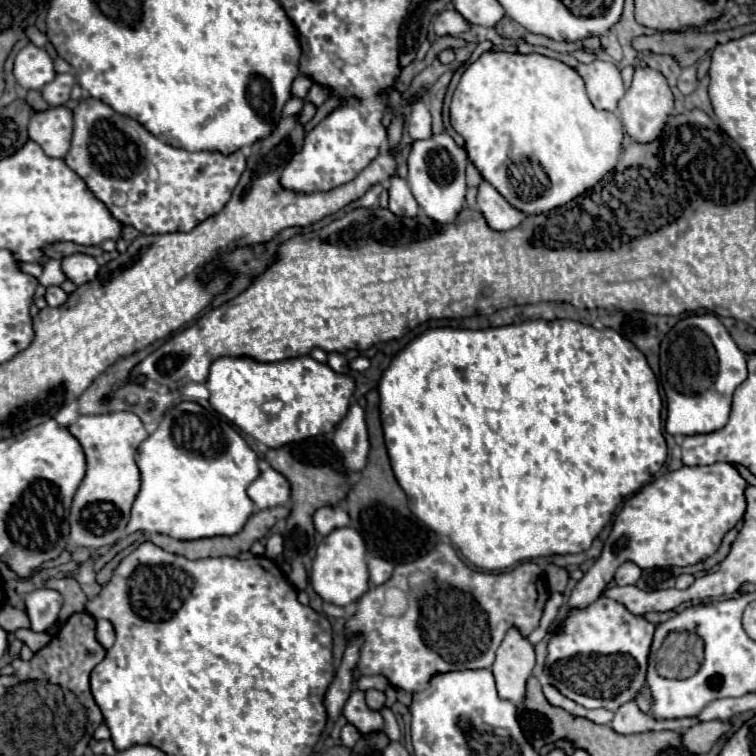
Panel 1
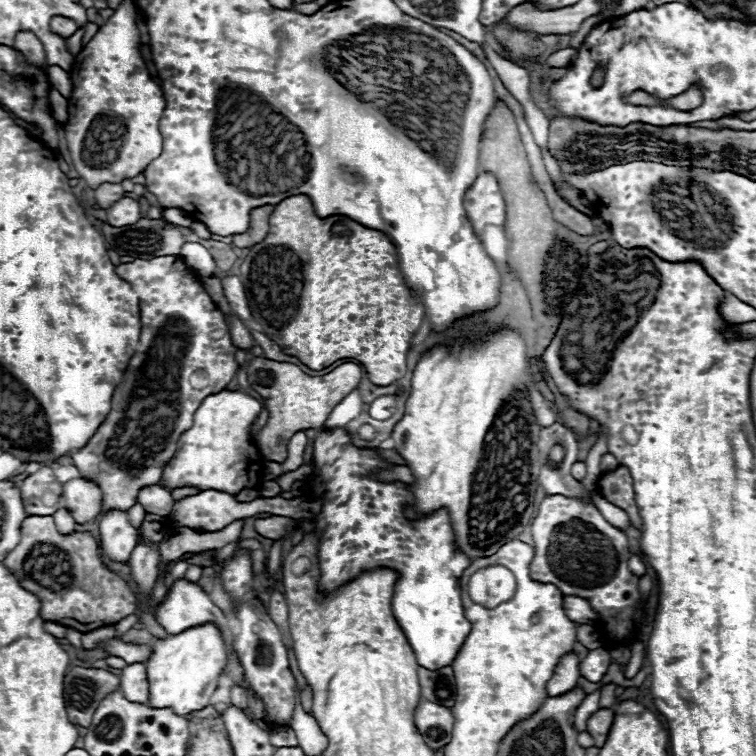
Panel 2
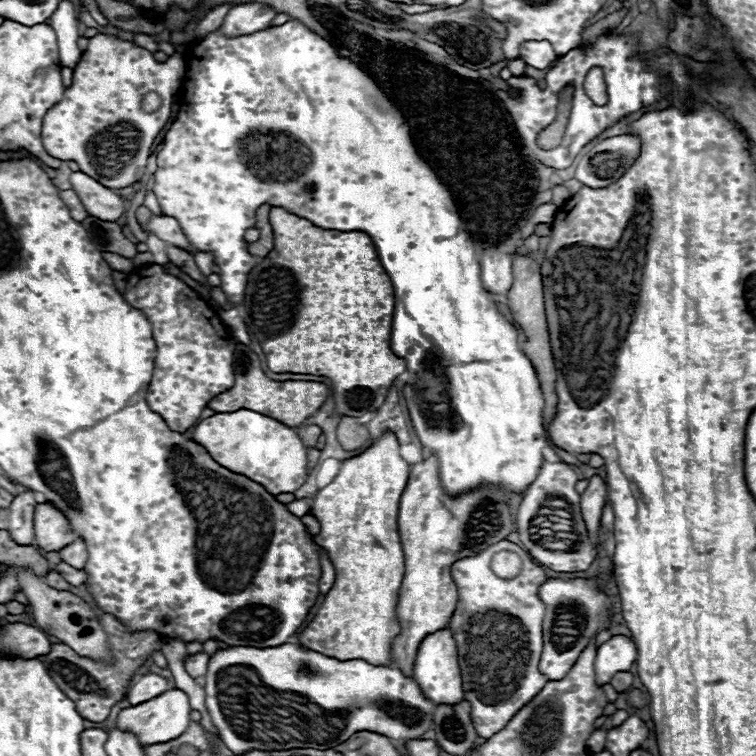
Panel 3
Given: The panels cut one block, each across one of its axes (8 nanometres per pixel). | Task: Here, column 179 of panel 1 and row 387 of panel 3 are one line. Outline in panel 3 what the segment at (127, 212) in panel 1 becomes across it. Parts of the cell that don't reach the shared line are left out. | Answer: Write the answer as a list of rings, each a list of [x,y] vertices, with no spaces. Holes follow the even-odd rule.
[[[158,264],[142,266],[128,274],[124,300],[130,306],[134,306],[146,314],[146,318],[152,324],[152,338],[154,338],[156,350],[158,350],[156,360],[154,360],[152,382],[146,392],[146,402],[152,412],[156,412],[164,418],[164,422],[168,424],[170,430],[184,434],[190,426],[194,426],[198,422],[202,410],[216,394],[222,394],[224,390],[230,390],[234,386],[232,362],[234,362],[236,340],[228,334],[228,330],[220,322],[218,314],[190,286],[186,286],[176,276],[166,274],[164,268]]]

